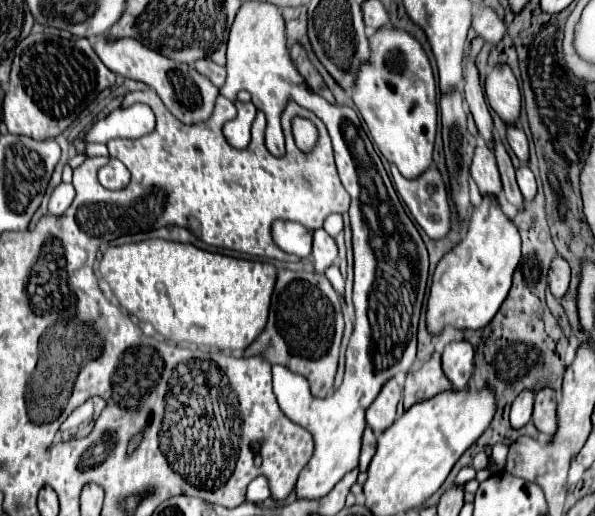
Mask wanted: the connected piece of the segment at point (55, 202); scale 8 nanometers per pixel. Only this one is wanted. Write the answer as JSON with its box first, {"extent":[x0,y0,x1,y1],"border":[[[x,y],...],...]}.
{"extent":[48,183,74,215],"border":[[[60,183],[60,185],[52,191],[52,195],[50,195],[48,211],[50,211],[52,215],[62,215],[62,213],[70,207],[72,201],[74,201],[74,187]]]}

